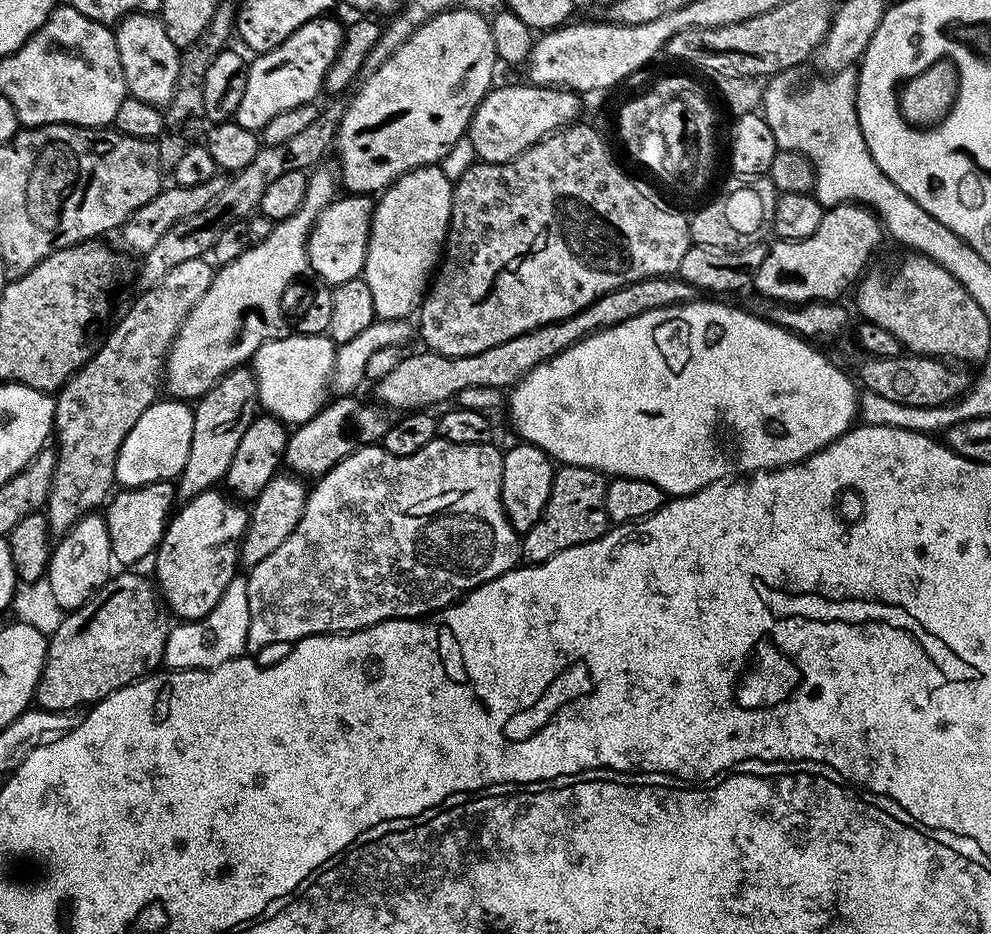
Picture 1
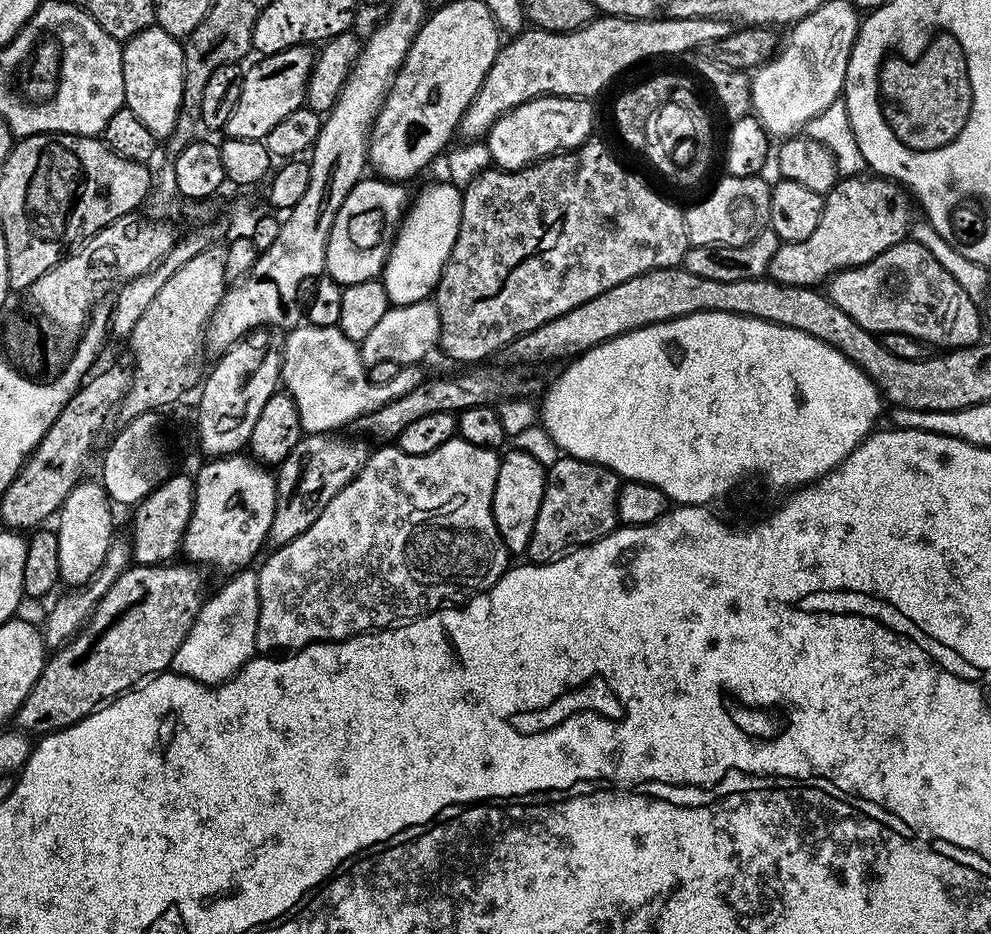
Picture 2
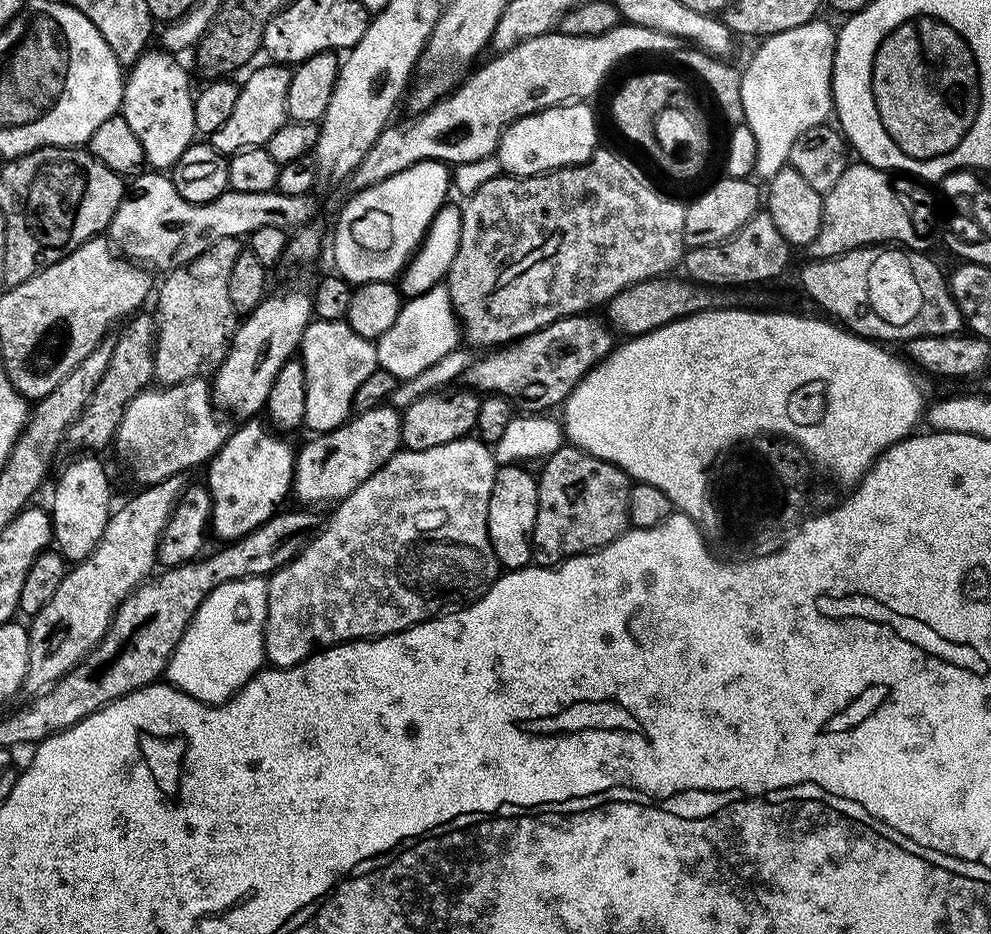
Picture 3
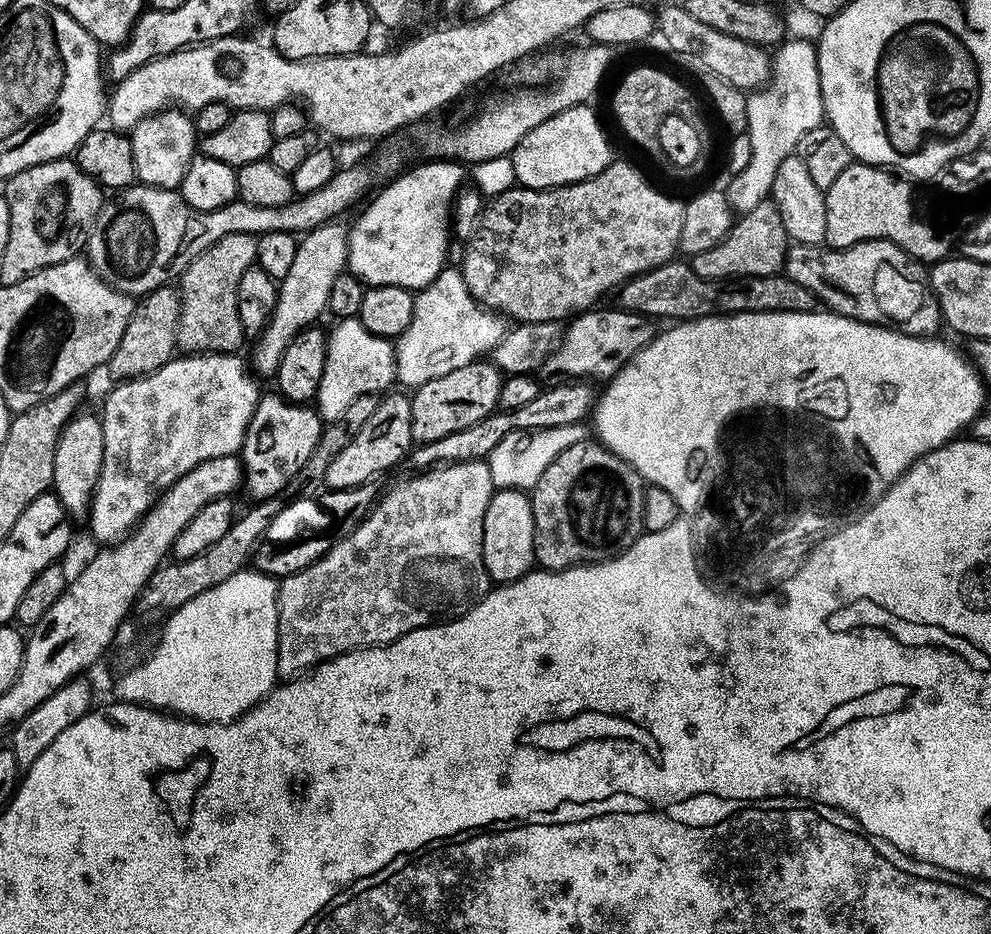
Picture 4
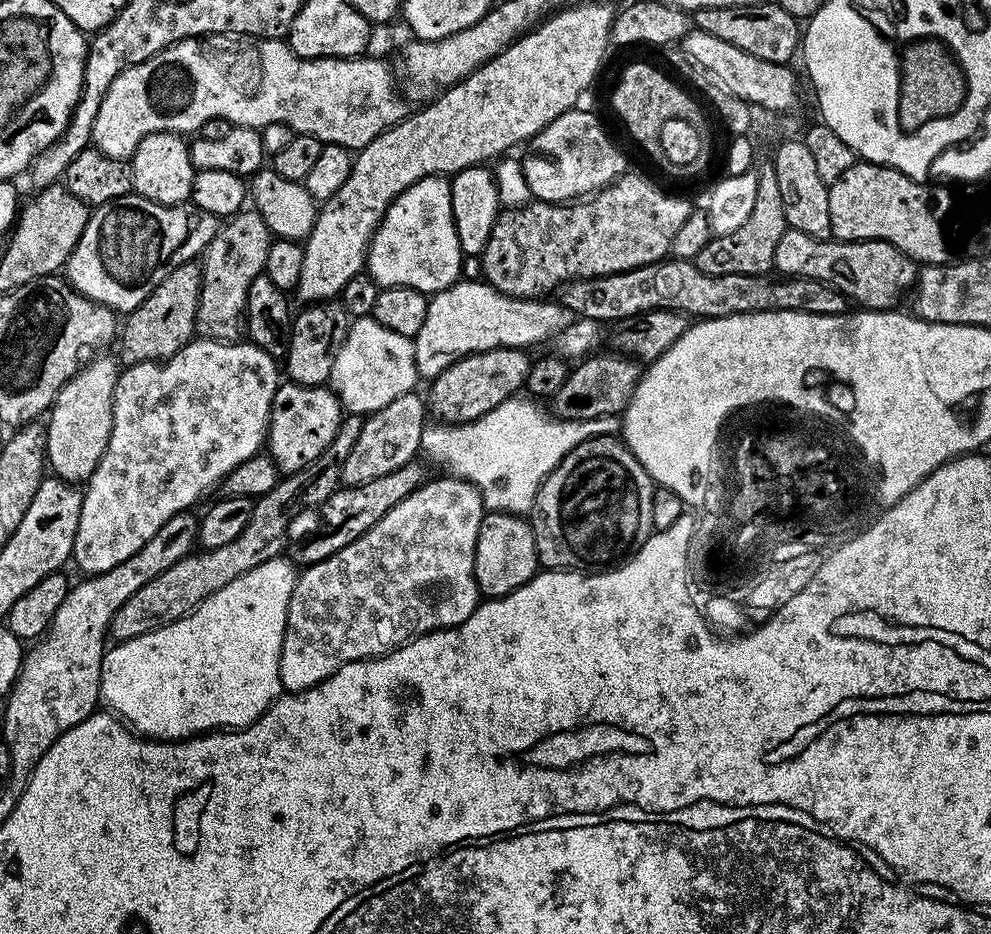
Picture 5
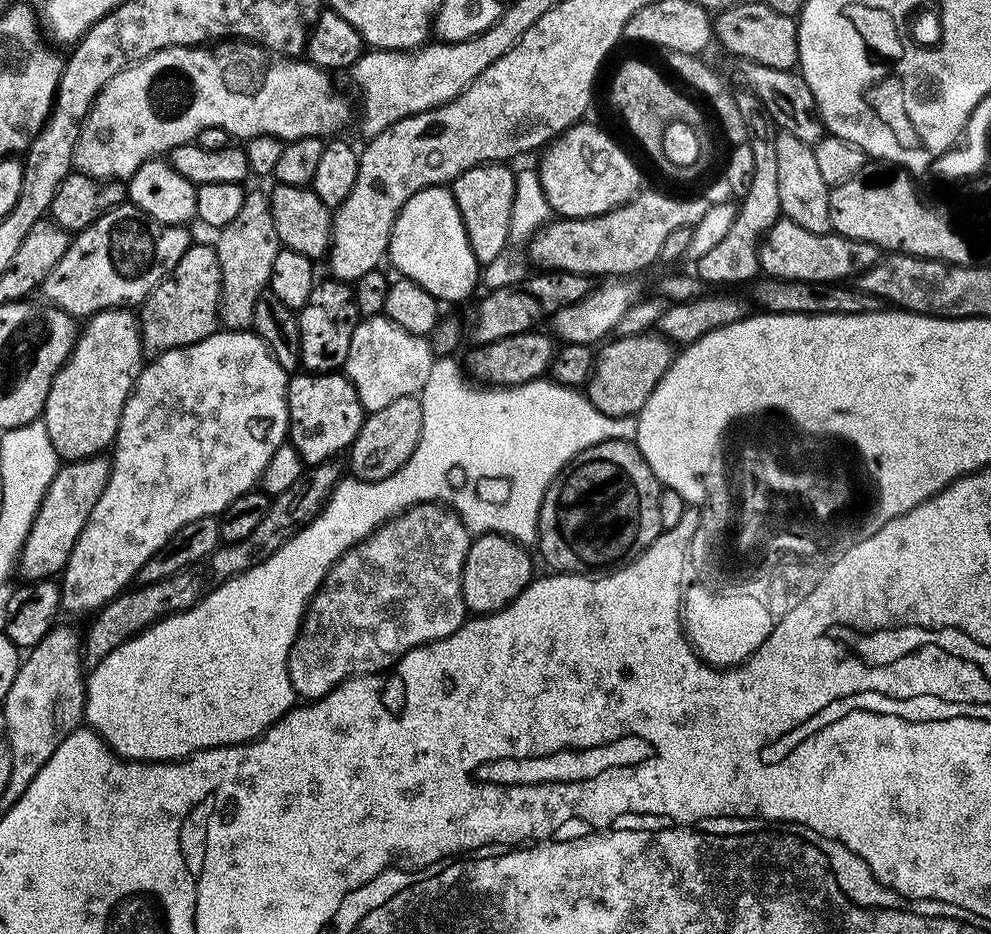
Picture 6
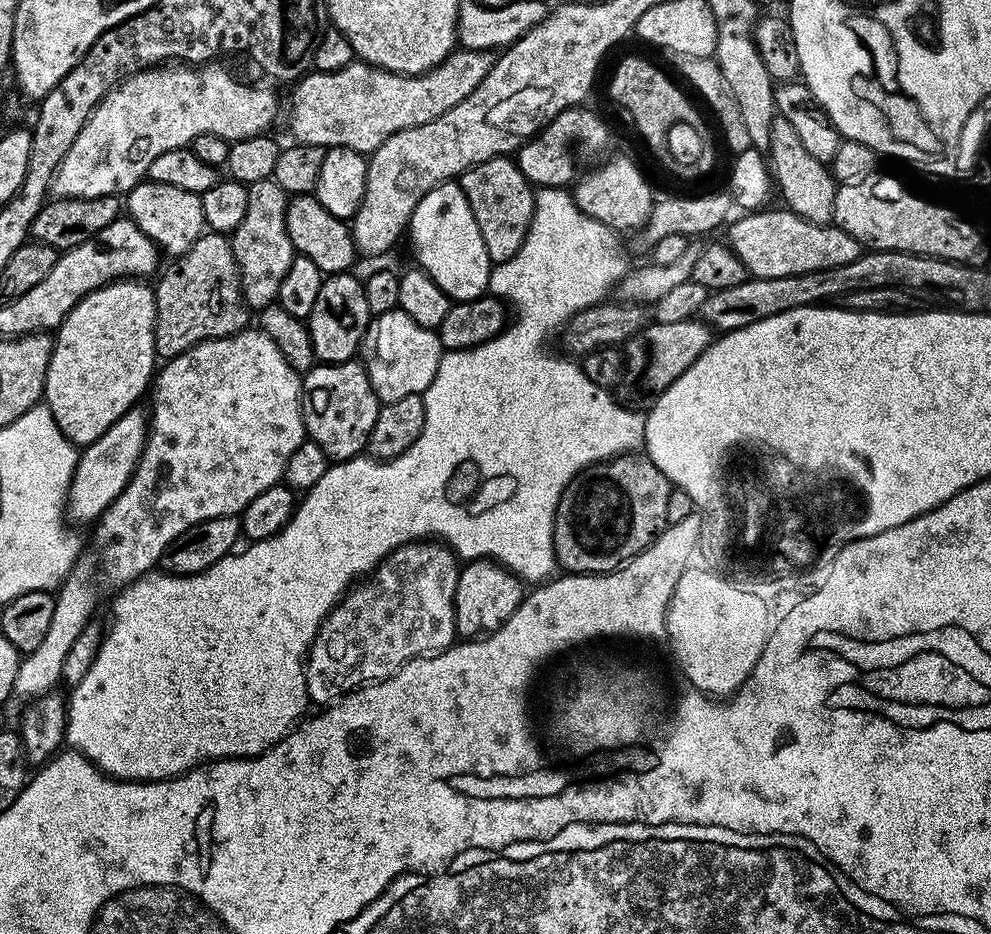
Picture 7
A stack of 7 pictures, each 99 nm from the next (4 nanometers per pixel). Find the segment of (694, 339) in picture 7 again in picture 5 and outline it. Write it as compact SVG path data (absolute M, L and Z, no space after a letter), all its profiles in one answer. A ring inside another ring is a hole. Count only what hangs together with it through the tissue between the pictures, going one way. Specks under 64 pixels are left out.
M611 350L604 351L584 356L569 371L566 382L558 392L550 397L551 411L559 419L601 420L604 416L623 413L634 394L636 383L641 378L642 368L637 361L627 356L621 356Z

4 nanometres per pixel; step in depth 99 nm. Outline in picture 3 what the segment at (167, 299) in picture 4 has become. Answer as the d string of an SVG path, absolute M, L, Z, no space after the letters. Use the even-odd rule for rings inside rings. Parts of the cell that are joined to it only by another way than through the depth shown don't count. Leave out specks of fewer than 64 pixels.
M133 315L119 329L120 336L115 337L114 354L110 354L110 366L106 366L106 374L102 374L102 382L98 382L82 414L78 414L75 422L68 427L67 443L72 443L76 448L84 447L85 453L99 453L101 451L99 448L104 448L107 444L109 447L115 441L116 431L122 422L122 414L126 406L153 383L156 321L151 315L144 315Z

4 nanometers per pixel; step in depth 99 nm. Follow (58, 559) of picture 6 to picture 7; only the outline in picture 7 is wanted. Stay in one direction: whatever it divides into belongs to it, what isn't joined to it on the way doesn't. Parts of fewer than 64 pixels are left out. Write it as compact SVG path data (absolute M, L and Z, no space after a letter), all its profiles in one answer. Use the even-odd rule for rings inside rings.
M137 406L122 414L102 438L98 438L93 444L87 445L77 455L76 469L72 475L72 484L68 488L68 499L66 501L66 512L69 517L77 520L77 525L89 521L99 520L100 515L113 504L126 490L130 478L140 461L140 455L144 449L144 444L148 440L148 422L150 419L147 411L143 412L143 407Z

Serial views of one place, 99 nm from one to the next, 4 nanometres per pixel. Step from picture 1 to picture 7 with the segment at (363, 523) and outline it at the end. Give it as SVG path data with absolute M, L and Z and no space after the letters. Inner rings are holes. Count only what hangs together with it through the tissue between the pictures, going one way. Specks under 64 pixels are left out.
M429 538L426 540L414 540L411 544L403 544L401 548L396 548L391 552L390 555L387 556L384 560L380 561L379 564L376 565L375 568L372 569L371 572L368 573L367 576L363 577L359 582L353 583L351 587L349 587L348 591L344 593L343 596L340 597L340 601L336 603L330 611L328 611L328 617L325 618L324 621L320 624L320 629L316 631L316 637L312 640L312 645L308 647L308 659L304 665L304 677L306 678L306 690L308 691L308 699L311 701L313 705L320 704L316 706L327 706L337 700L340 699L341 696L348 695L349 692L356 691L357 688L371 684L377 680L385 680L386 678L390 678L393 674L399 670L401 666L404 664L409 664L411 660L416 660L418 656L437 656L438 653L444 652L448 648L452 647L454 641L457 639L456 635L456 615L454 614L454 590L458 586L458 574L461 570L461 565L458 563L458 557L455 552L452 551L451 548L448 547L447 544L443 542L437 542L435 539Z

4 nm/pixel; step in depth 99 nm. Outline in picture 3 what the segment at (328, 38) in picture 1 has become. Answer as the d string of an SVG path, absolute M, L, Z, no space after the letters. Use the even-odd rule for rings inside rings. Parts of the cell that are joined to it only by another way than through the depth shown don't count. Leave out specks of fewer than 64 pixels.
M264 62L261 68L256 68L240 84L238 102L222 125L222 130L214 130L210 143L214 150L225 154L240 152L243 148L255 148L267 145L268 139L274 135L274 130L282 126L288 115L286 110L286 90L290 90L292 68L275 62Z

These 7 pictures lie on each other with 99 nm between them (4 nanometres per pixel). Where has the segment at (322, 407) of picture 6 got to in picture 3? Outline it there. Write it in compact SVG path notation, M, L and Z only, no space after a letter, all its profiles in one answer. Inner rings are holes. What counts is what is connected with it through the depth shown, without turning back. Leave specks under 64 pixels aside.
M248 418L241 428L233 427L224 445L208 461L206 487L212 499L213 533L221 536L221 541L235 542L262 526L271 516L275 516L280 504L290 496L292 475L296 469L296 452L287 444L283 435L277 434L267 423L259 424L259 419Z

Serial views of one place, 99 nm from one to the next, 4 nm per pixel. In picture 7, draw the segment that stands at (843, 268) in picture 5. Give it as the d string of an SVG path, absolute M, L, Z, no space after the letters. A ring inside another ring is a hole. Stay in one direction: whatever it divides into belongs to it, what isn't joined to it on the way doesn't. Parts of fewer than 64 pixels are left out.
M780 206L741 217L741 220L733 219L727 225L726 243L746 266L749 277L786 278L790 274L810 274L810 270L831 270L833 266L846 266L846 262L854 262L862 251L861 244L850 238L846 230L833 223L811 224Z

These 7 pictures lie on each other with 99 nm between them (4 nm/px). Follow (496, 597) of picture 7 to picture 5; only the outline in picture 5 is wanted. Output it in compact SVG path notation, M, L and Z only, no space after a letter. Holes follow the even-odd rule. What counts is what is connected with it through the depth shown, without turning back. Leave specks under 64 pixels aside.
M489 511L482 518L474 550L474 578L485 597L505 596L530 582L540 568L534 546L534 530L523 515Z

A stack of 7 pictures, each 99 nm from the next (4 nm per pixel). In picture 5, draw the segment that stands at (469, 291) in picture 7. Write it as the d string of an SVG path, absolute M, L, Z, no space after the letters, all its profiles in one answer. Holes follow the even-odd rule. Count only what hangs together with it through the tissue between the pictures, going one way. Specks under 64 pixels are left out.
M427 176L398 194L386 210L368 244L366 271L381 288L410 286L435 294L461 279L460 260L462 253L450 210L450 183L442 176Z

